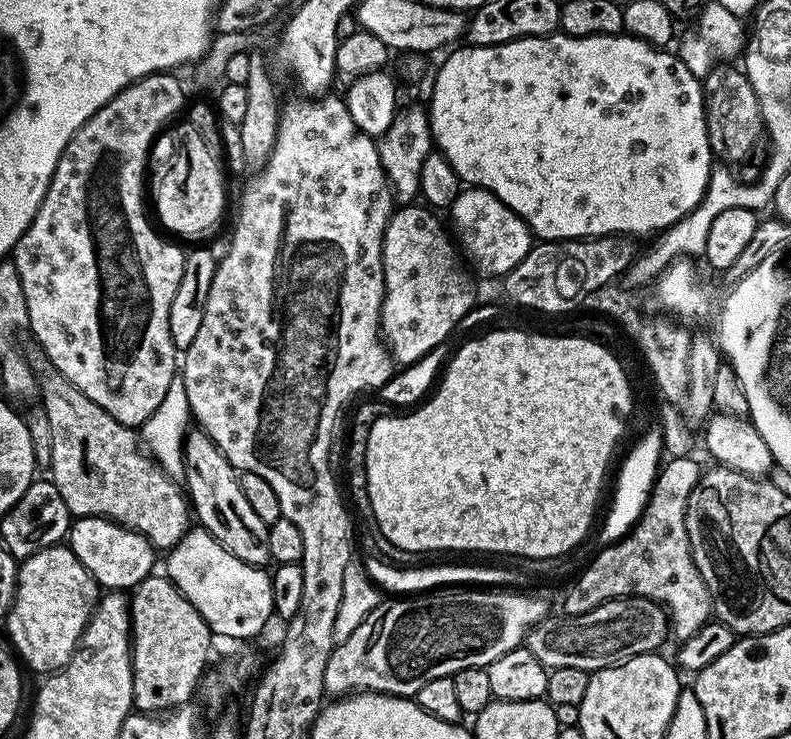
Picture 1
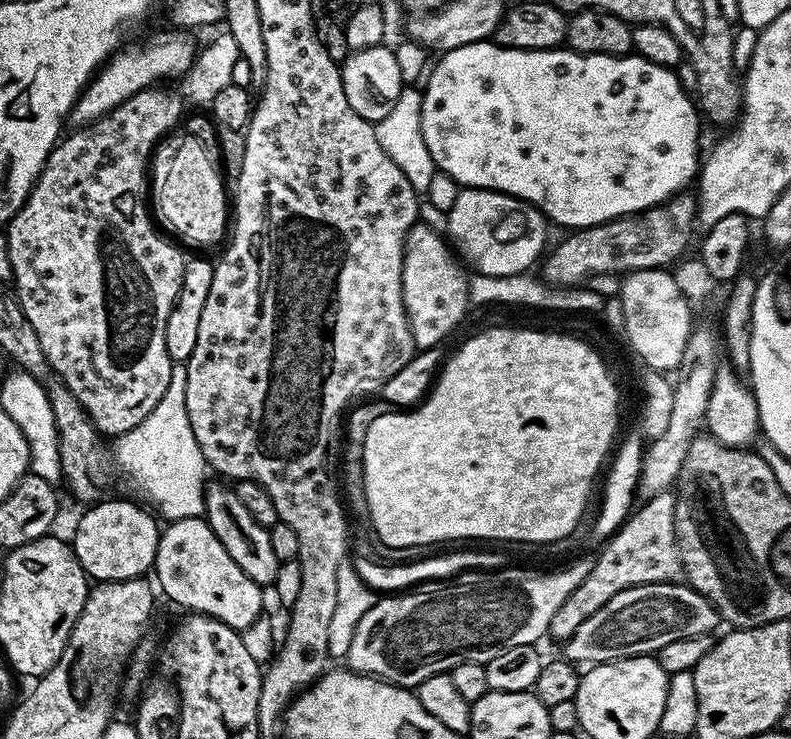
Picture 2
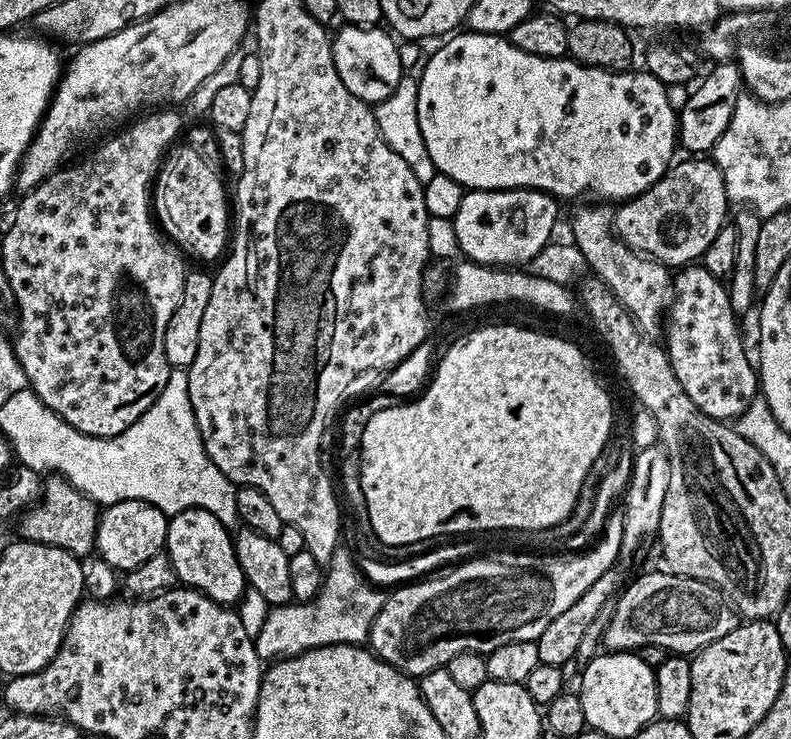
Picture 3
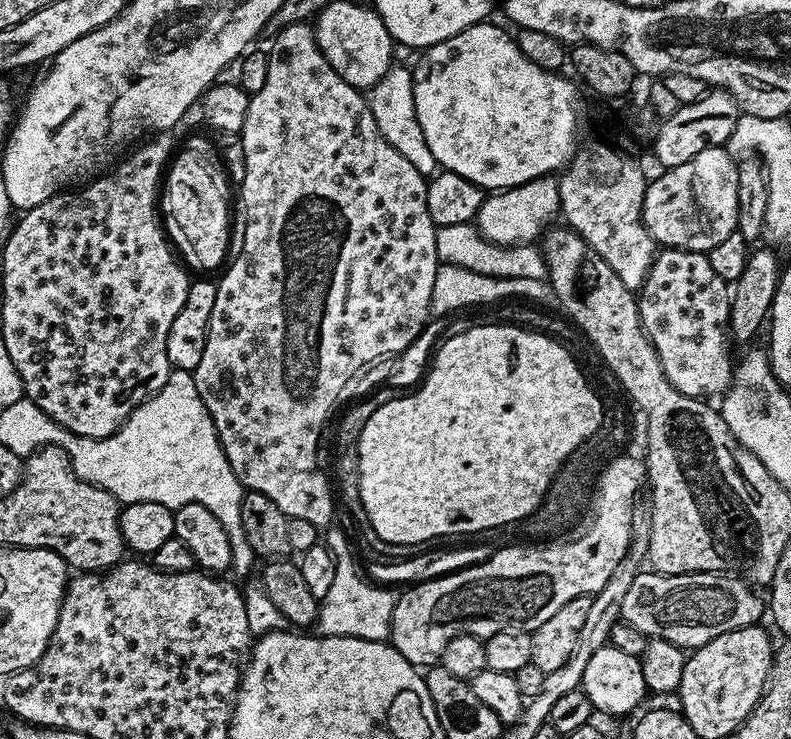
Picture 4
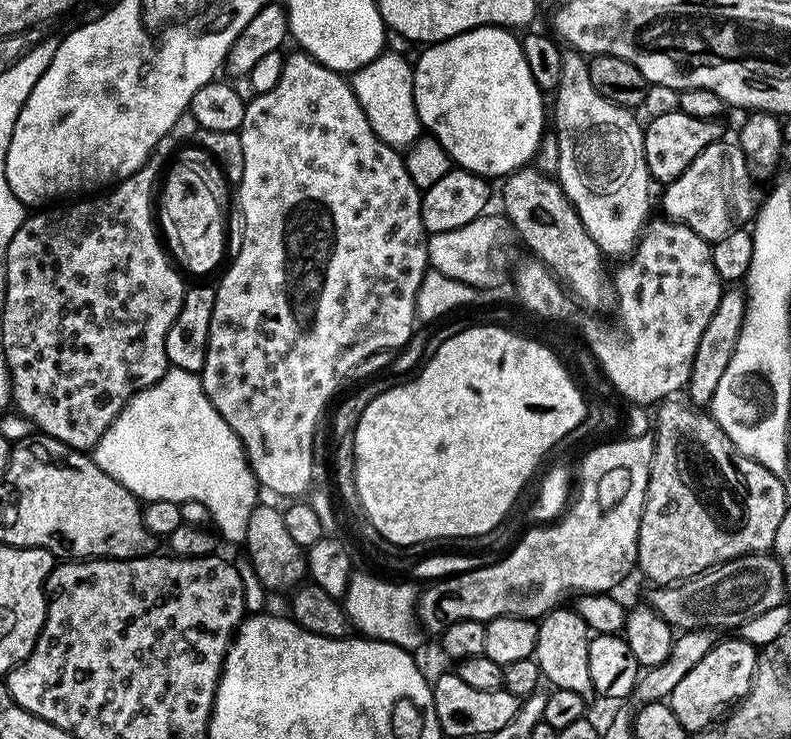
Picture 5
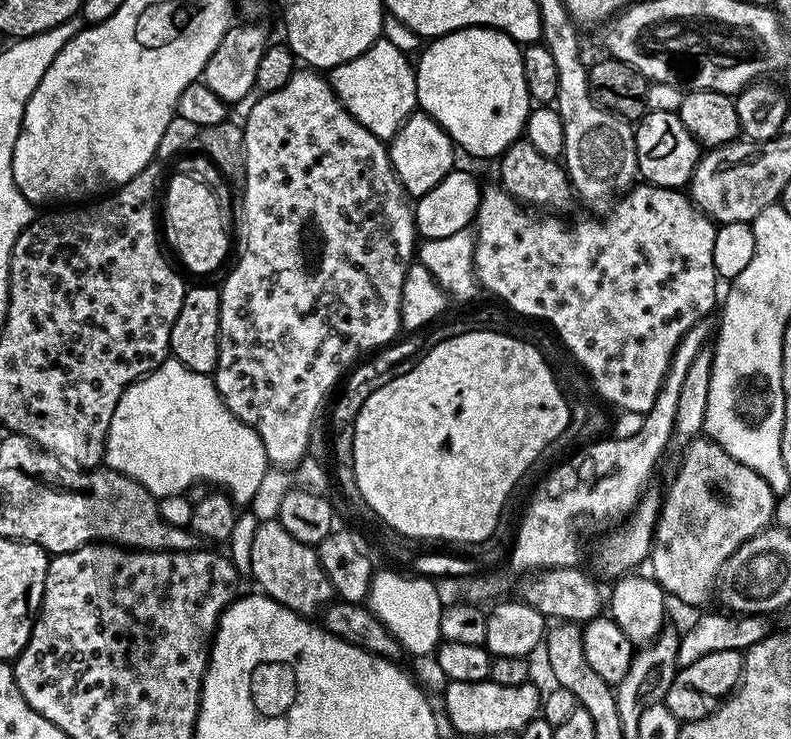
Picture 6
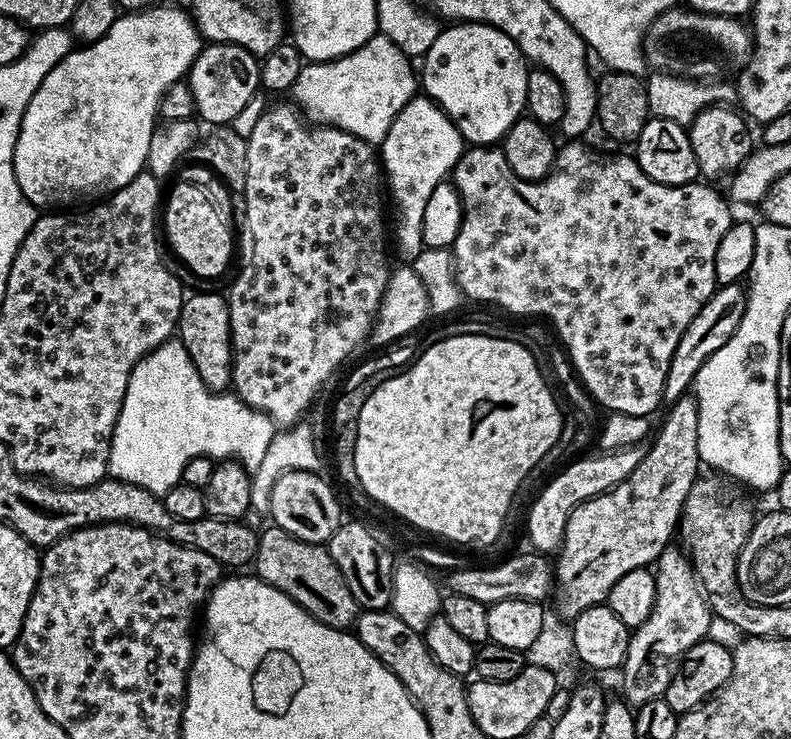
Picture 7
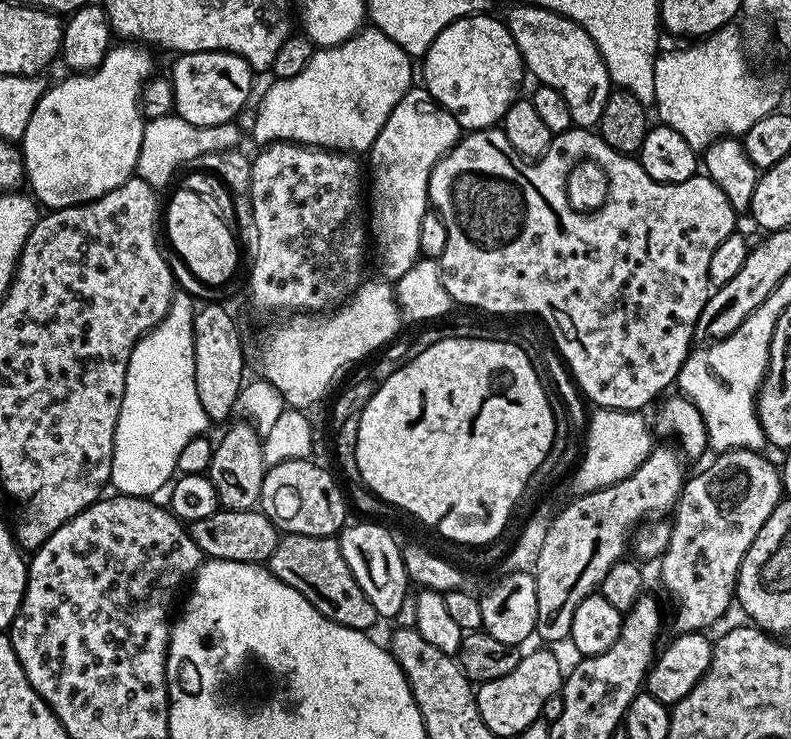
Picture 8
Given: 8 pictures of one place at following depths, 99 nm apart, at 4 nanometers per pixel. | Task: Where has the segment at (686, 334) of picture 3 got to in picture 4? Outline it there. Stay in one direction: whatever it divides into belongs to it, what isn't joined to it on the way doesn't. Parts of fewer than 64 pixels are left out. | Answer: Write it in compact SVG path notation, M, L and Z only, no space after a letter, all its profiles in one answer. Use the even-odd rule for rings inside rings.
M660 248L652 259L648 277L638 290L638 303L644 333L654 346L662 362L662 370L673 386L682 394L697 398L719 397L727 393L732 386L734 371L734 359L728 353L730 288L722 278L718 278L718 274L714 274L714 266L710 266L707 255L703 252L687 252L681 248Z

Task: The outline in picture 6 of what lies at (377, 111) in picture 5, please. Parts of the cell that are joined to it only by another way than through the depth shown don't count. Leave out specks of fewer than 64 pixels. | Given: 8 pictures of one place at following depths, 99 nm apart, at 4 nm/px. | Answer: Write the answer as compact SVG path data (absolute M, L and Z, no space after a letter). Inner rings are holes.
M379 39L371 44L358 58L342 62L331 69L330 83L337 98L346 106L346 110L370 134L379 140L390 142L397 130L407 122L409 116L417 111L416 103L416 69L413 61L408 61L409 53L394 46L392 40Z

